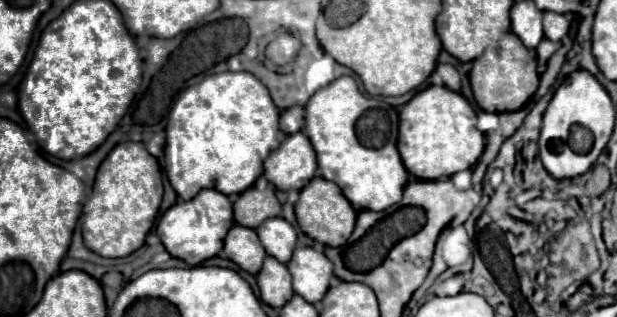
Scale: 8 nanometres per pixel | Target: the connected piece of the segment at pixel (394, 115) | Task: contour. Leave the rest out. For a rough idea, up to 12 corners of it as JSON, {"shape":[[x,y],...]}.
{"shape":[[352,76],[306,104],[322,178],[356,210],[402,200],[398,112]]}

